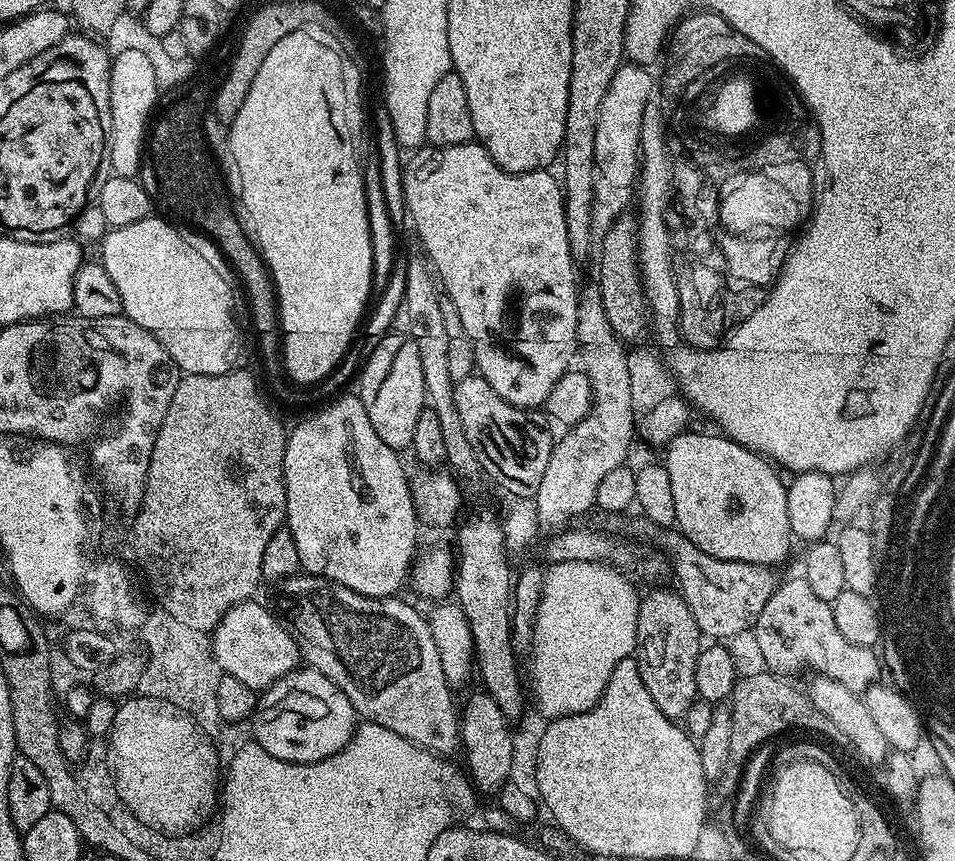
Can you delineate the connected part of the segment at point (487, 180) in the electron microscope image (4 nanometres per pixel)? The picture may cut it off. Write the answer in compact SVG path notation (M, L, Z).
M479 142L441 148L425 146L415 149L409 156L412 157L404 168L404 204L408 207L408 216L412 219L413 226L416 227L416 236L424 247L423 255L430 261L447 299L452 300L454 306L458 306L458 318L462 318L462 326L474 346L476 372L483 380L490 382L498 398L506 398L506 402L519 408L539 409L546 402L550 390L554 390L554 382L558 382L558 378L562 378L562 374L569 371L571 364L568 363L574 360L574 353L578 348L576 342L577 265L570 254L570 242L566 234L566 210L561 181L557 177L555 180L548 170L539 172L502 170Z

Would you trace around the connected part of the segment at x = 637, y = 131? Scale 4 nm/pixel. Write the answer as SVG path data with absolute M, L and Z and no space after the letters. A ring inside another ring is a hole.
M635 62L621 64L611 79L610 89L602 98L601 109L598 110L594 154L598 154L598 162L606 176L618 186L636 182L639 175L641 126L646 123L646 104L654 88L652 76L648 71L650 70L647 67Z

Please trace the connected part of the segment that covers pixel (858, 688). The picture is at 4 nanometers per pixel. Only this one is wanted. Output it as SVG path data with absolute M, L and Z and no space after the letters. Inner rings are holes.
M796 574L796 577L794 577L793 580L781 579L779 583L777 583L774 594L770 594L770 602L766 602L766 606L762 606L762 614L758 614L758 618L754 625L754 633L755 632L756 652L764 659L763 667L767 669L767 671L775 672L777 676L788 678L791 677L791 672L804 672L809 668L809 673L825 676L834 682L840 682L842 686L846 686L851 692L863 693L865 688L869 688L871 684L877 683L879 676L876 675L878 675L879 672L882 672L882 664L878 659L877 653L873 651L872 648L867 648L866 646L854 646L854 642L850 642L840 633L838 625L834 623L834 610L832 609L831 603L822 598L818 598L818 594L814 594L814 590L810 590L810 582L806 582L803 575L800 574Z

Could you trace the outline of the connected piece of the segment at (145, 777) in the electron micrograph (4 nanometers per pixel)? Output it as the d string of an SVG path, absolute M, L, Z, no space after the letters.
M133 695L116 709L114 726L106 737L108 760L112 763L110 780L116 783L116 792L127 811L140 812L140 822L148 820L152 828L164 828L164 832L184 832L184 828L196 828L208 812L212 812L212 796L222 786L222 760L212 756L208 739L192 728L192 720L184 720L176 708L156 700L139 700Z

